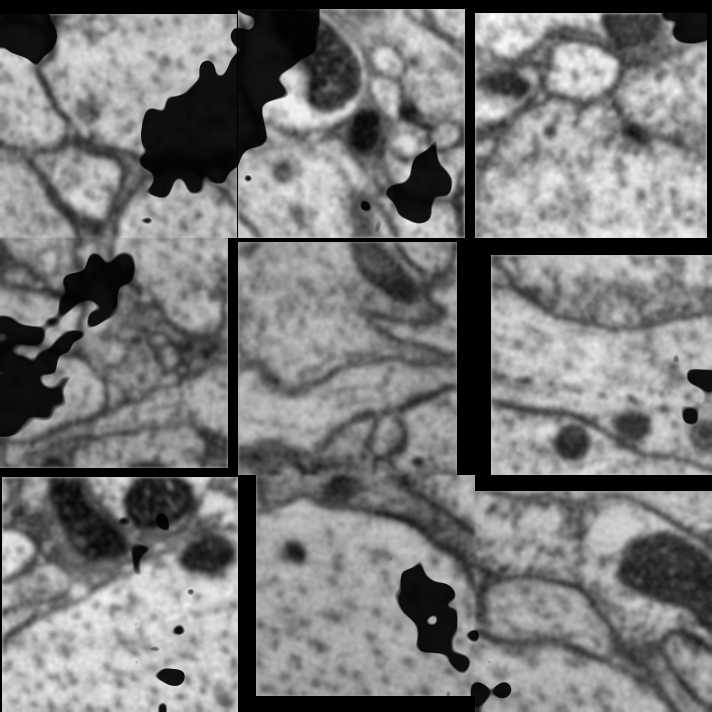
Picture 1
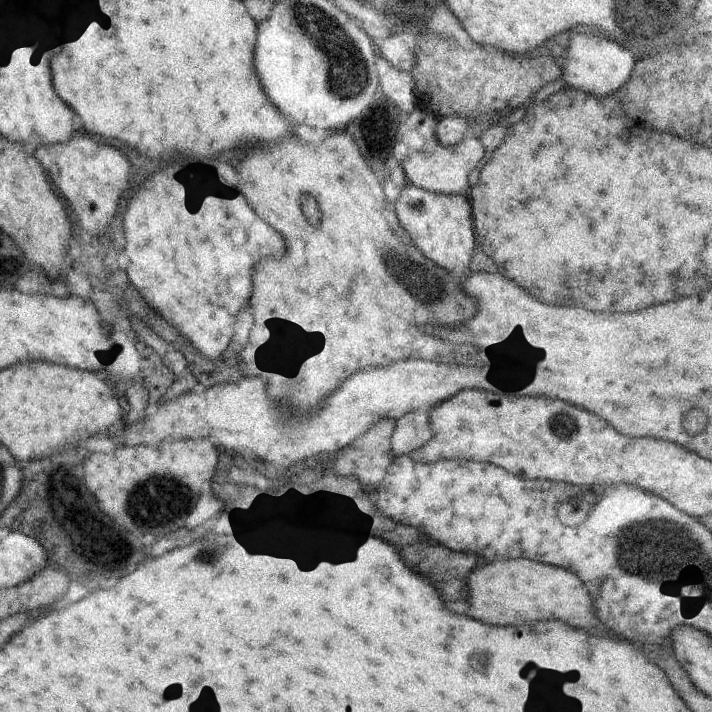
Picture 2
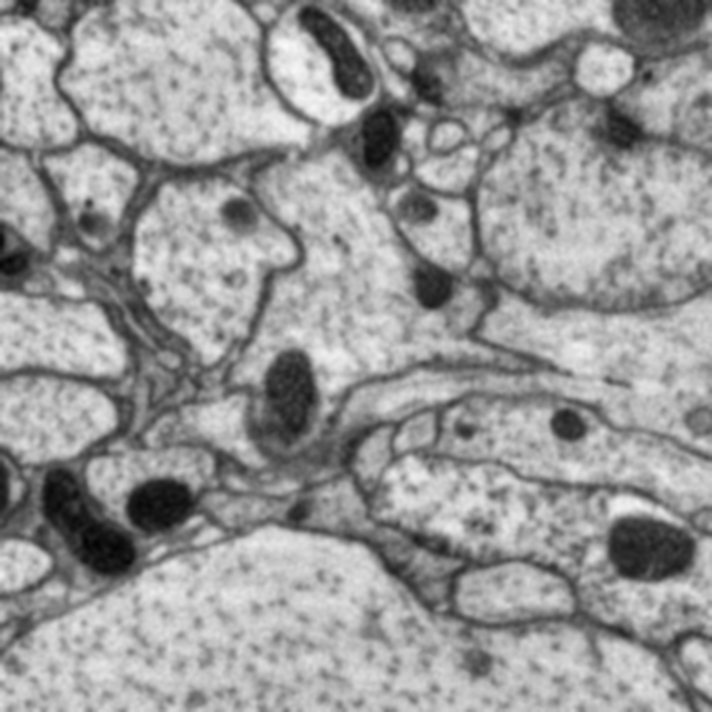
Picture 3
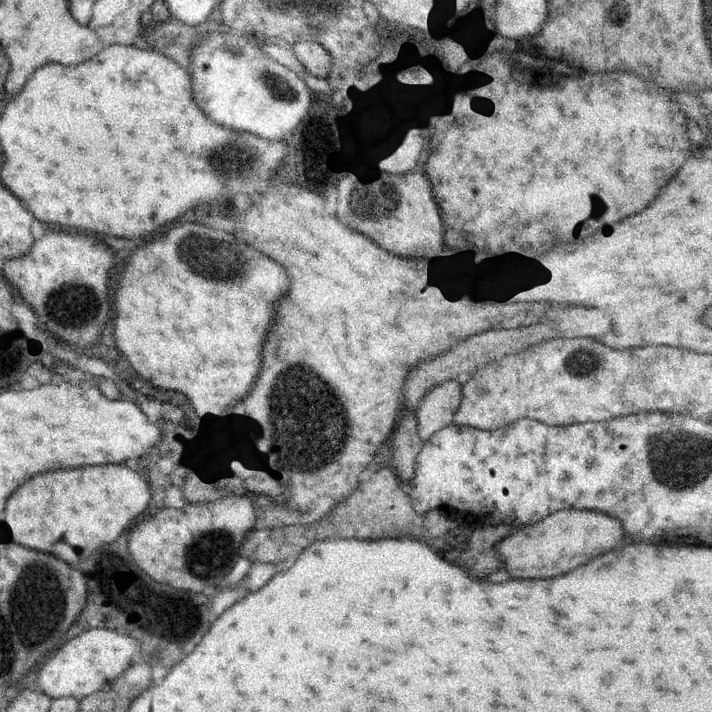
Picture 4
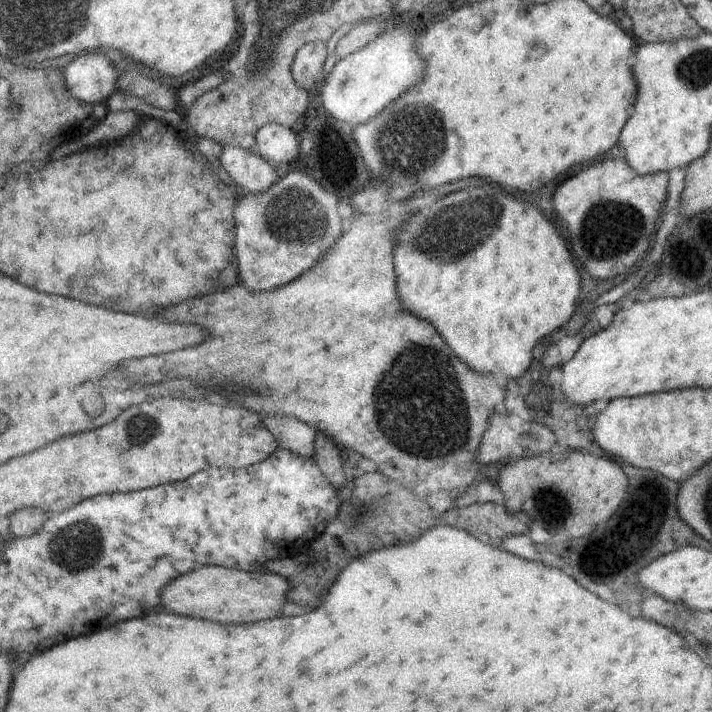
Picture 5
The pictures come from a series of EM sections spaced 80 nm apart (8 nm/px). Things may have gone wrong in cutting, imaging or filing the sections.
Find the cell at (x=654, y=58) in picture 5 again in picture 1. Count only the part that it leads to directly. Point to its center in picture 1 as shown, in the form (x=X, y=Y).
(x=18, y=105)

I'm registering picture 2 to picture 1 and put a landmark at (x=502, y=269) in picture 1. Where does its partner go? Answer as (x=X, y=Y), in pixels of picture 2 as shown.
(x=486, y=252)

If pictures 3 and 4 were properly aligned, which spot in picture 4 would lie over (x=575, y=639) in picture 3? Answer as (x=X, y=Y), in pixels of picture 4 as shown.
(x=647, y=564)

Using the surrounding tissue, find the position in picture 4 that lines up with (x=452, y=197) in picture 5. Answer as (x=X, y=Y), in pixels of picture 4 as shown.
(x=218, y=231)

